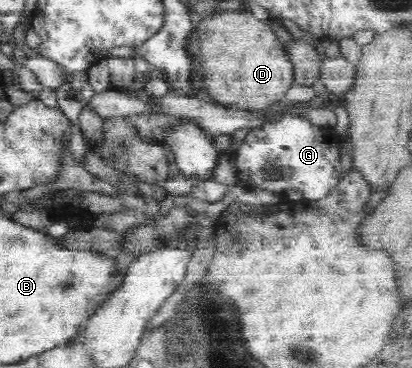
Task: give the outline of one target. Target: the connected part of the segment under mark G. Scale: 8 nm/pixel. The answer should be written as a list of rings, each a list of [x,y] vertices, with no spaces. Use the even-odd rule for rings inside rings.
[[[282,115],[266,126],[251,128],[242,144],[237,148],[235,167],[241,185],[254,186],[282,194],[297,189],[308,200],[320,200],[330,194],[336,186],[342,165],[339,163],[338,144],[330,142],[320,125],[312,125],[306,118]],[[269,163],[283,167],[283,174],[273,181],[262,172]]]

